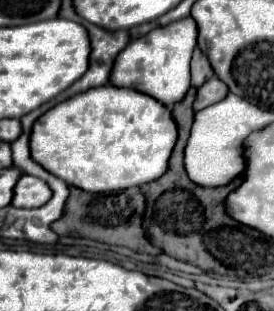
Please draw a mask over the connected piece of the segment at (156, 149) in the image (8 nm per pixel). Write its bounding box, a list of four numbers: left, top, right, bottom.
[29,85,177,191]

